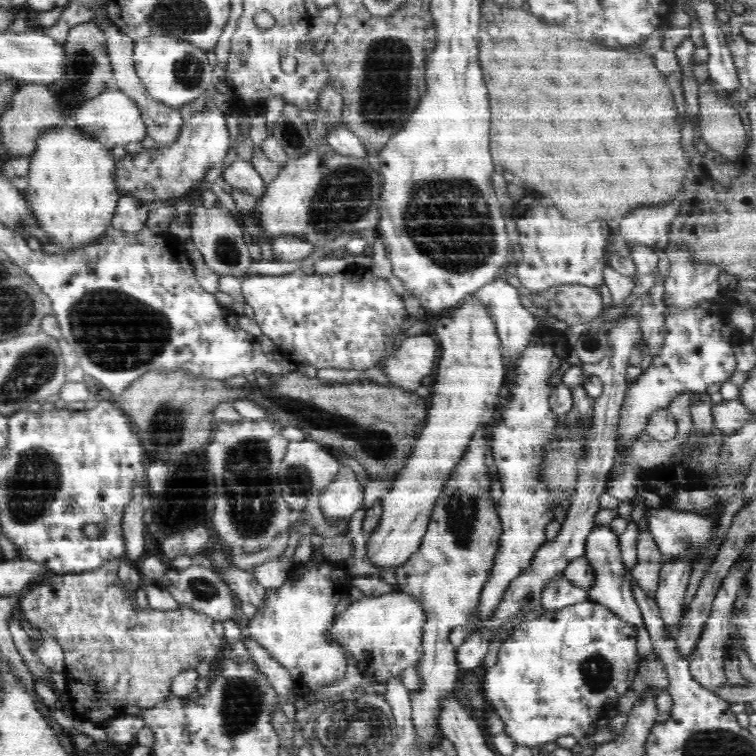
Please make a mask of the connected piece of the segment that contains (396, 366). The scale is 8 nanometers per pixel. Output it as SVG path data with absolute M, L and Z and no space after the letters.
M430 334L413 335L406 337L395 355L383 362L385 374L390 382L398 385L408 391L414 391L422 385L422 378L430 376L434 372L434 366L437 365L438 343Z

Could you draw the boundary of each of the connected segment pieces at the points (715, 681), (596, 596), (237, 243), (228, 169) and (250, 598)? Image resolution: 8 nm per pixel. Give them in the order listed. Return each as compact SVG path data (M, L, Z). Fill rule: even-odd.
M742 565L732 568L732 573L725 577L722 586L718 589L716 598L710 616L704 624L702 634L699 635L698 642L695 643L694 650L688 658L689 669L691 675L696 682L710 690L718 689L726 684L726 676L724 676L724 668L722 668L722 658L724 658L724 640L730 638L731 625L730 619L733 617L734 604L738 596L738 588L742 584L743 570Z
M594 525L592 527L583 557L590 562L590 566L594 569L594 577L596 577L594 584L587 590L590 600L607 606L620 619L628 621L638 630L643 624L643 616L634 598L633 586L627 579L627 570L624 569L625 565L622 562L618 535L614 533L610 525Z
M224 206L196 207L191 216L192 240L202 254L202 261L218 276L241 277L246 274L253 260L249 247L244 242L244 228L237 215Z
M240 158L224 166L221 172L221 178L225 182L228 182L234 190L240 189L241 191L246 191L257 199L267 189L266 182L254 169L252 163Z
M226 566L224 568L224 578L221 578L224 583L228 583L230 590L235 592L235 596L241 602L252 603L258 608L265 601L266 588L256 582L252 574L240 568Z

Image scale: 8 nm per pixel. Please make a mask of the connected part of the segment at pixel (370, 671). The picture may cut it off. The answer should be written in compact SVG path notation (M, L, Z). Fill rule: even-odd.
M393 590L384 596L362 597L336 616L332 639L346 650L362 676L370 676L378 683L398 677L402 670L417 667L423 655L422 635L426 611L414 595Z

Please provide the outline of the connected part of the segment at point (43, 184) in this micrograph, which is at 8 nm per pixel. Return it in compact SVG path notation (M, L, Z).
M65 125L52 127L42 133L36 149L29 157L29 185L22 193L31 208L29 212L34 213L34 218L38 220L39 228L42 229L41 236L48 236L44 240L58 244L63 250L70 250L96 244L104 238L109 232L118 199L121 197L115 188L114 177L111 176L117 159L110 153L110 149L104 147L100 141L94 140L94 137L83 136L78 128Z

